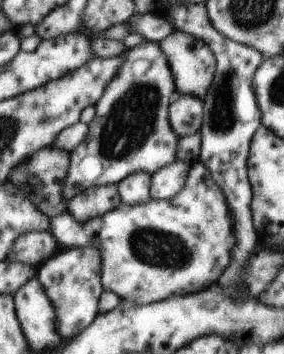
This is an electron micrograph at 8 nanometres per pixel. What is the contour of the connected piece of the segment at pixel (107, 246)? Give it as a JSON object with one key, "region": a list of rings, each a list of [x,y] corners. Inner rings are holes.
{"region":[[[200,161],[193,163],[185,188],[174,199],[150,199],[144,204],[124,204],[108,215],[82,224],[68,210],[57,218],[52,218],[50,231],[57,237],[63,248],[86,248],[96,246],[103,254],[102,284],[114,292],[120,300],[149,305],[173,296],[189,295],[204,291],[218,283],[226,266],[233,263],[233,251],[238,244],[237,232],[232,230],[230,208],[225,192],[213,179],[207,165]]]}

